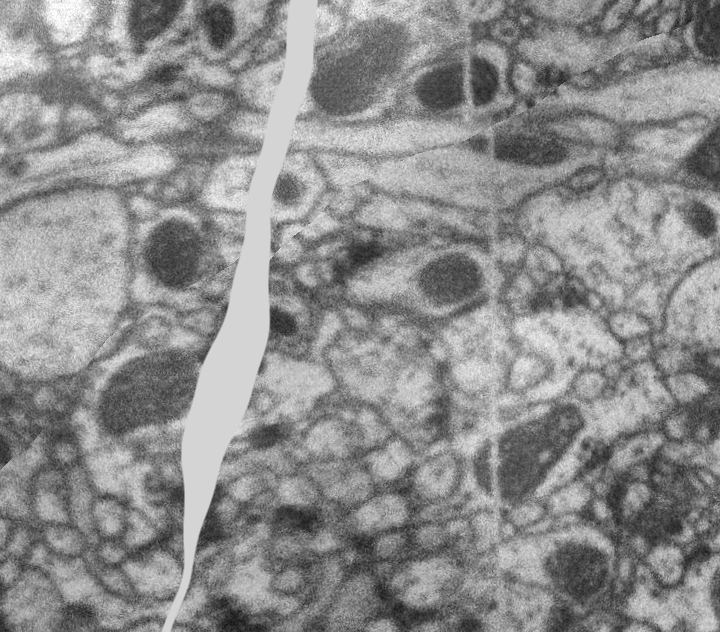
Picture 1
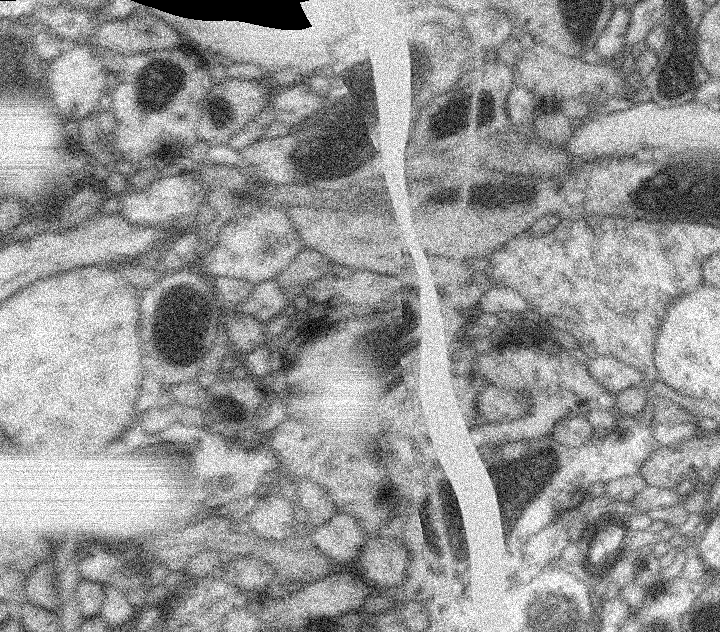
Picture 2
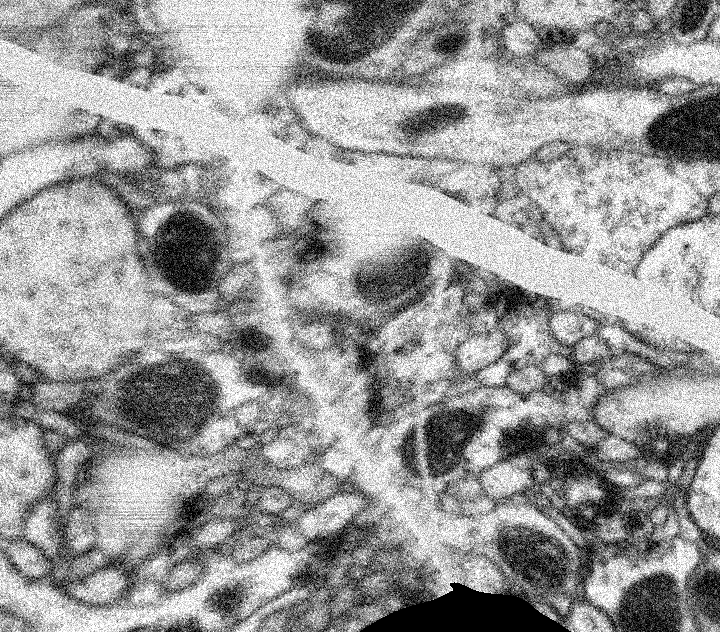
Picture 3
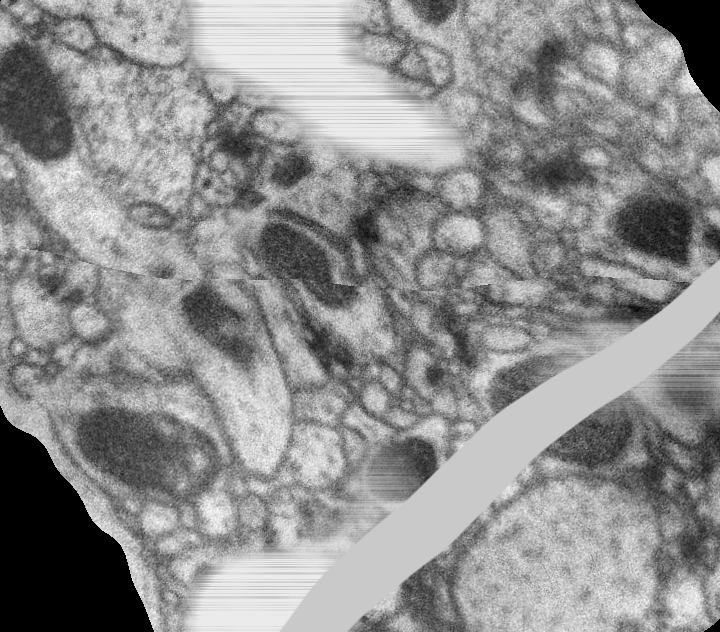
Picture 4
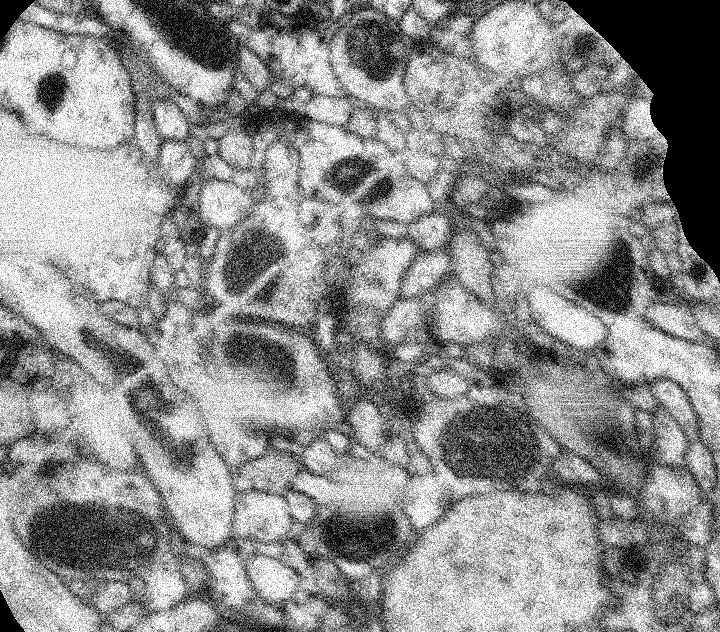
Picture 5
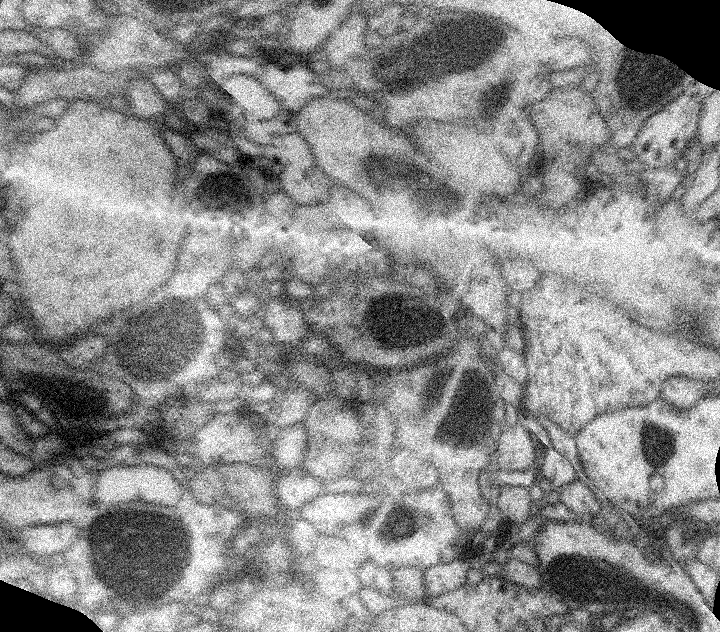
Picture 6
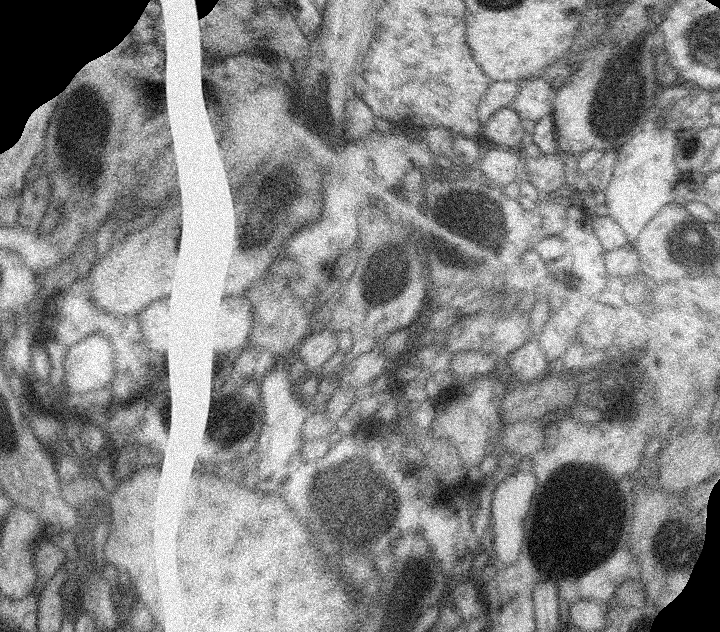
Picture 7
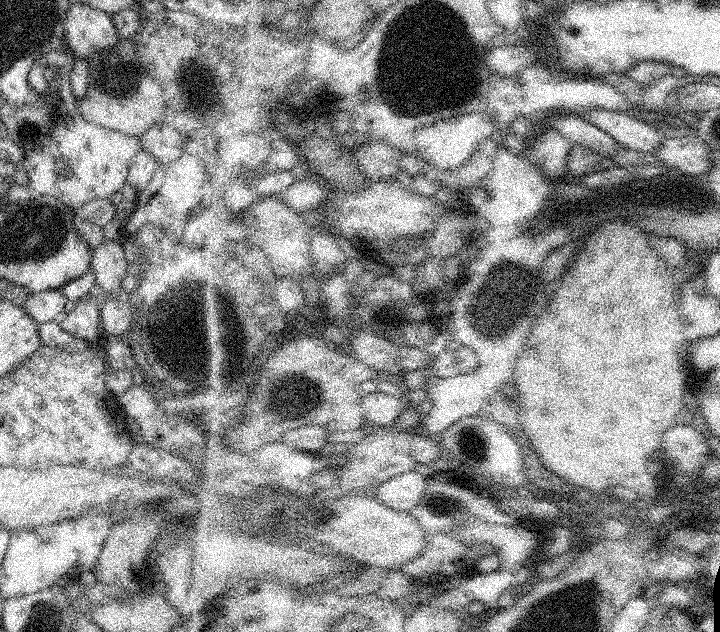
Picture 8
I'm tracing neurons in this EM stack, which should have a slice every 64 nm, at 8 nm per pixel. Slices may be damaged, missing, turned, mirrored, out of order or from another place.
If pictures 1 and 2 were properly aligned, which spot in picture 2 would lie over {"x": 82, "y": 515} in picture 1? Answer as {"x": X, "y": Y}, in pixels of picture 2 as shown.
{"x": 65, "y": 597}

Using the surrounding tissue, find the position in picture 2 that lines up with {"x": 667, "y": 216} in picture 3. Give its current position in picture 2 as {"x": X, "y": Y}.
{"x": 664, "y": 288}

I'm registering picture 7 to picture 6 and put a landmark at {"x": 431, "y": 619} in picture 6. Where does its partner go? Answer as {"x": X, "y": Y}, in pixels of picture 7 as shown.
{"x": 647, "y": 247}

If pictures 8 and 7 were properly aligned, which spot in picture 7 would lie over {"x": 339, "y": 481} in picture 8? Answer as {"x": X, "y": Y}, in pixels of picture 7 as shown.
{"x": 282, "y": 269}

